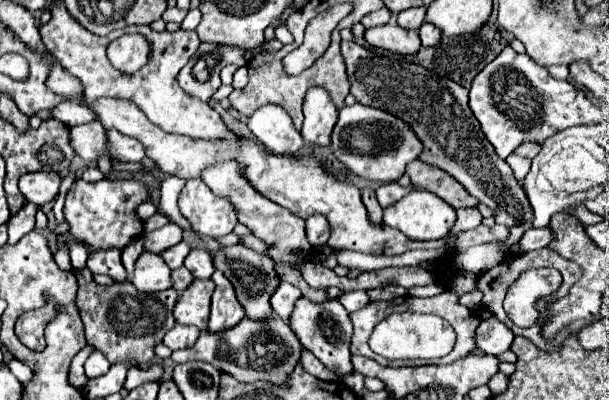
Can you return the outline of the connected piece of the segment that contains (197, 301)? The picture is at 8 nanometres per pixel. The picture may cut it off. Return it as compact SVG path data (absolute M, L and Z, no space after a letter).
M194 280L178 298L174 318L178 324L192 324L204 330L210 314L210 296L214 292L212 280Z

